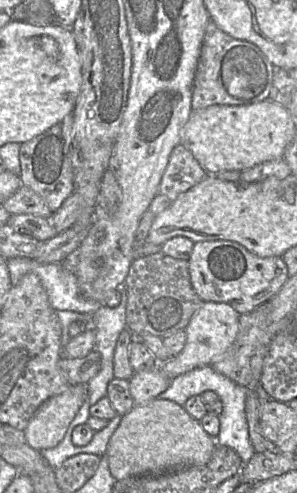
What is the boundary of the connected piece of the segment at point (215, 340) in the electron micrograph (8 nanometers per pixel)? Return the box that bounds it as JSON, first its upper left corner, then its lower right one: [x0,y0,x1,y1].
[158,302,239,379]

